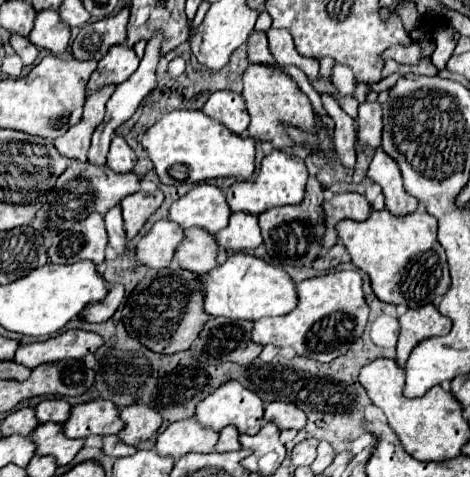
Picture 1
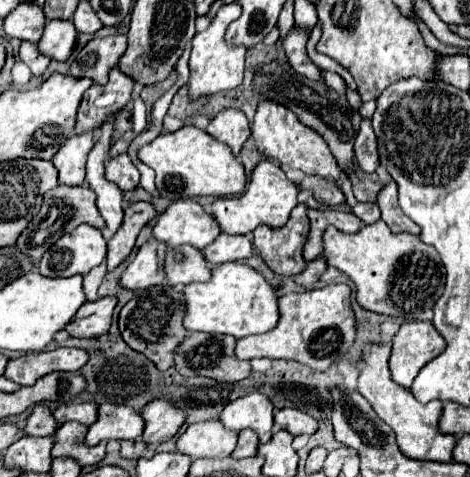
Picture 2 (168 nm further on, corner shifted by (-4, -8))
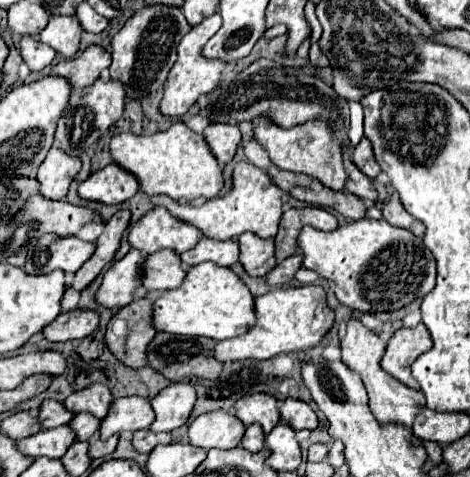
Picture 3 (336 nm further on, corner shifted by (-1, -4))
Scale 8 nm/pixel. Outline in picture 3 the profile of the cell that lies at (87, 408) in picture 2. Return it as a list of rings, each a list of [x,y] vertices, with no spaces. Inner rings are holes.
[[[92,384],[90,388],[78,390],[74,394],[70,394],[64,402],[66,410],[80,414],[80,412],[88,412],[96,418],[104,418],[108,412],[108,406],[112,402],[112,394],[104,384]]]

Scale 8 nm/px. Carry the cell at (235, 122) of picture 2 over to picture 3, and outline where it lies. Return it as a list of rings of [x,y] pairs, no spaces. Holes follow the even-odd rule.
[[[210,124],[204,130],[204,138],[210,148],[214,148],[214,156],[220,164],[228,164],[234,158],[236,148],[242,140],[236,124]]]

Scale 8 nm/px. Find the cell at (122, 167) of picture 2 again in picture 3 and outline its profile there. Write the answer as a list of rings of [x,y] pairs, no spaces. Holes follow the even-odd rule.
[[[112,162],[106,168],[90,174],[78,188],[80,196],[86,200],[98,200],[104,204],[120,204],[138,192],[138,180],[132,172],[120,168]]]

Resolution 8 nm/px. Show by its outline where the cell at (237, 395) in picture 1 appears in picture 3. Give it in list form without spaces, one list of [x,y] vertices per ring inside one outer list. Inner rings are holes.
[[[250,394],[242,396],[234,404],[234,414],[236,418],[244,424],[260,424],[264,434],[270,434],[270,430],[280,422],[280,412],[278,412],[278,402],[270,394]]]

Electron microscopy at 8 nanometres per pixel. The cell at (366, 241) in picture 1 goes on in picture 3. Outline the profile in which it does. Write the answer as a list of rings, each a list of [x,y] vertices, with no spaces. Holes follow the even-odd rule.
[[[362,218],[346,226],[336,228],[334,232],[322,232],[314,228],[304,228],[298,236],[298,246],[304,254],[304,268],[316,270],[322,278],[334,282],[334,292],[340,304],[360,310],[360,312],[392,312],[406,308],[414,300],[422,300],[436,284],[436,260],[432,252],[424,246],[422,238],[414,236],[410,230],[390,226],[386,220]]]

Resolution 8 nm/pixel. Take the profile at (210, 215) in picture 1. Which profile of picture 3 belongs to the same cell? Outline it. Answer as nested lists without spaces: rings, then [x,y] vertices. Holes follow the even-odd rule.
[[[156,206],[144,214],[130,230],[128,242],[144,254],[152,254],[162,248],[172,248],[176,252],[186,252],[198,244],[202,232],[184,220],[172,216],[164,206]]]

